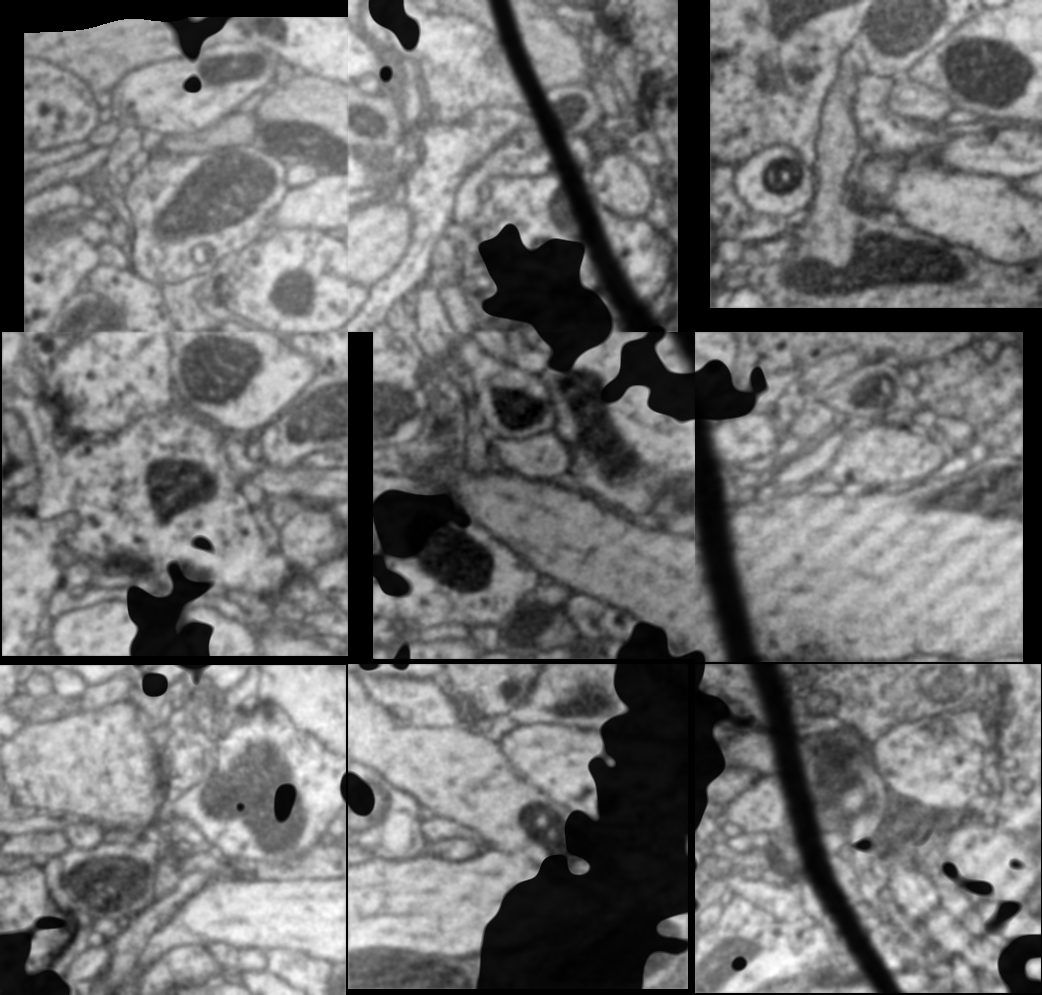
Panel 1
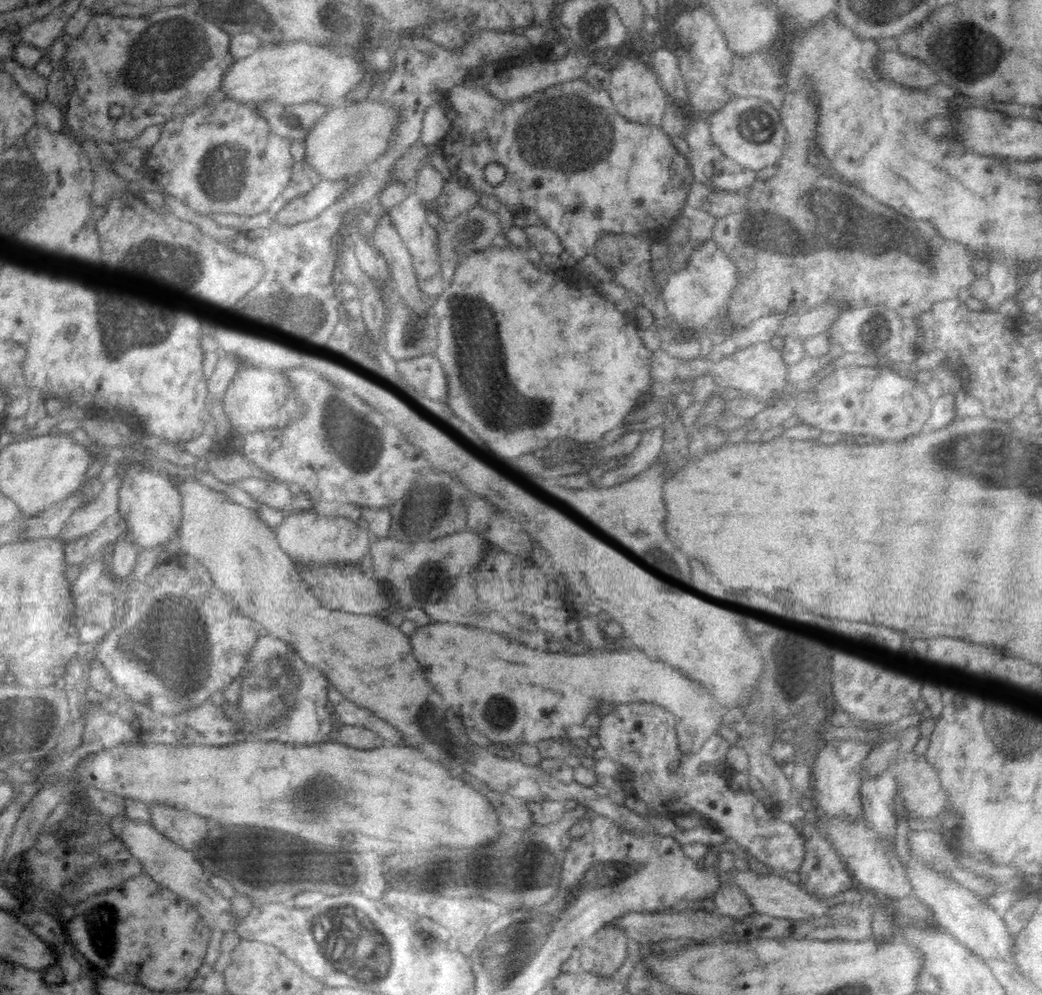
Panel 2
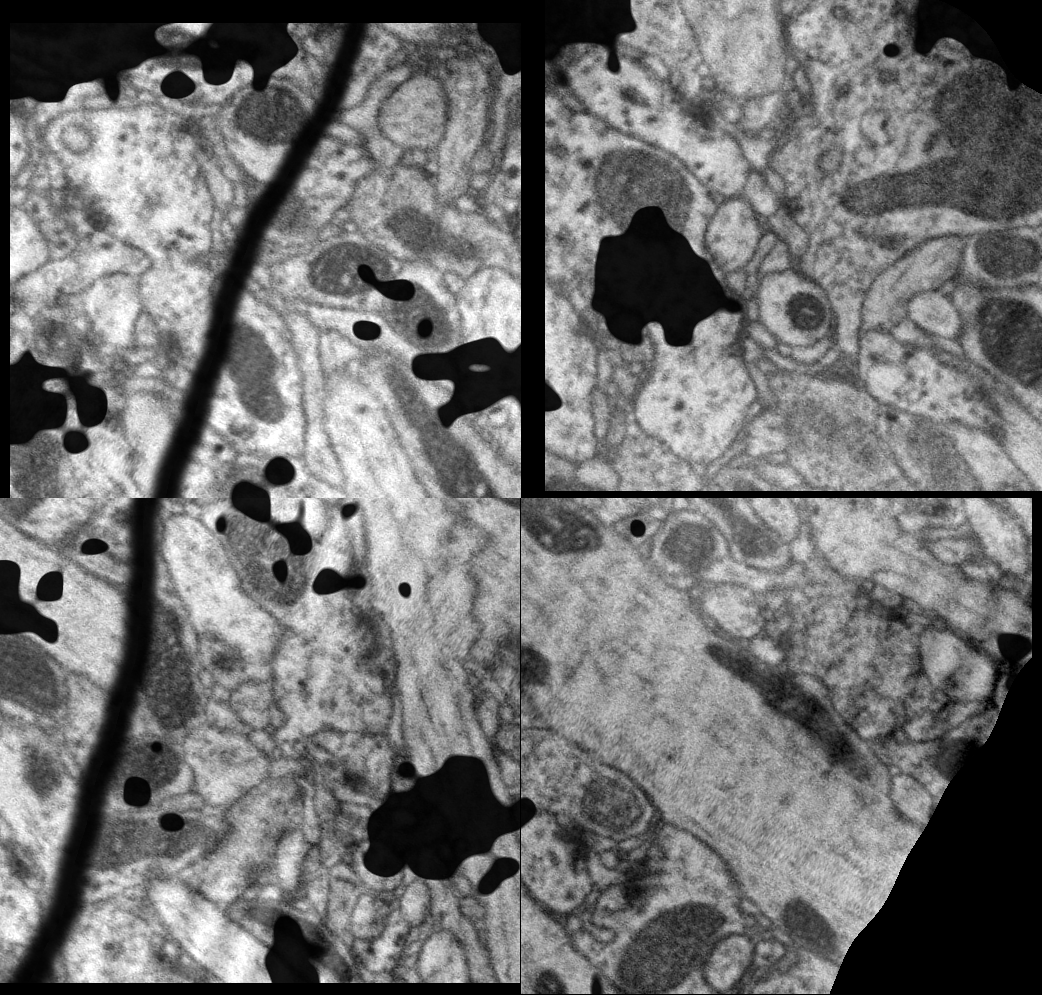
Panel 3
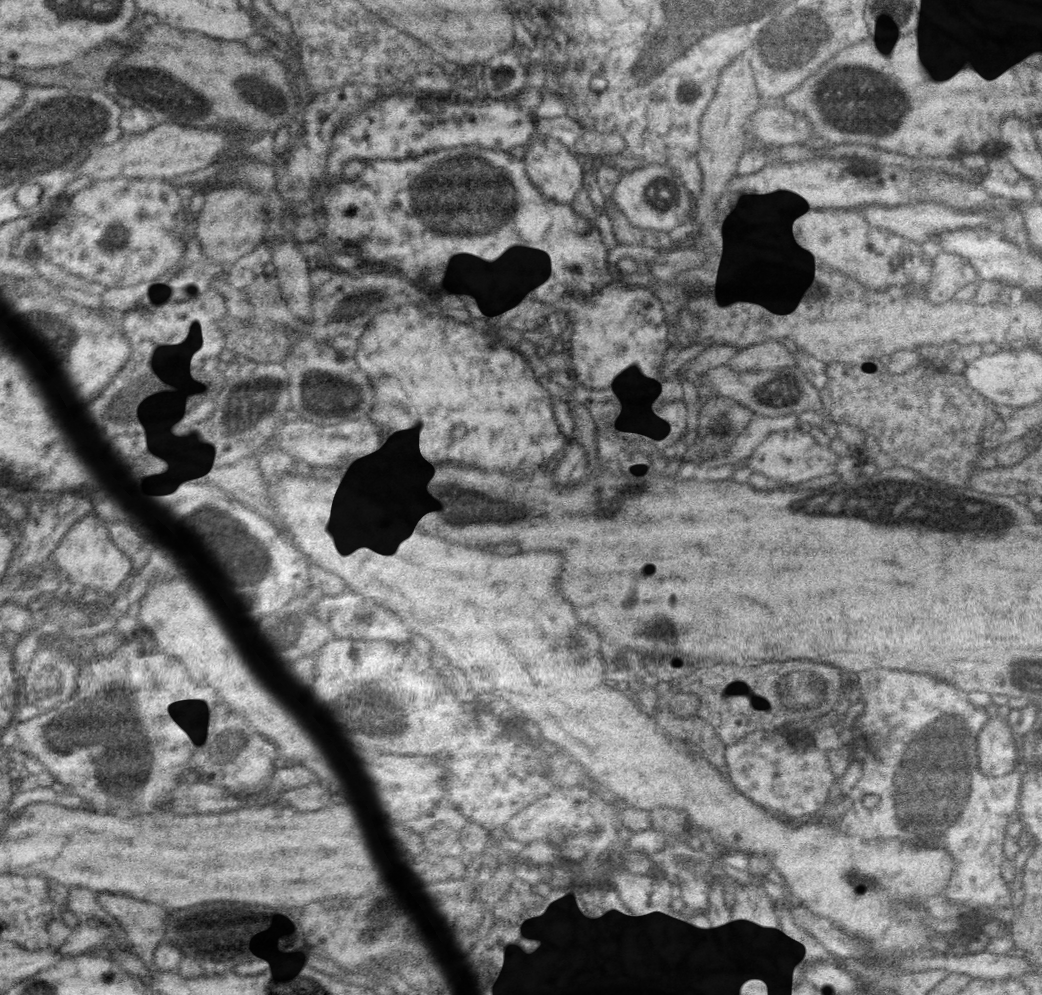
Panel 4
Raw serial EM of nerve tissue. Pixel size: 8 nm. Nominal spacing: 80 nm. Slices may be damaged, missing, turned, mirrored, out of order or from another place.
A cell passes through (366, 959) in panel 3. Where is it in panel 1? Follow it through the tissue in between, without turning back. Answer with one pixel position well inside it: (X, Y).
(888, 949)

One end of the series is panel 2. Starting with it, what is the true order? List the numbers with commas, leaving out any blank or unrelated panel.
2, 1, 4, 3

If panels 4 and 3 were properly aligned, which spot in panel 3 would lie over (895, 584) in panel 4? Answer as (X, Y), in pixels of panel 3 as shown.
(748, 770)

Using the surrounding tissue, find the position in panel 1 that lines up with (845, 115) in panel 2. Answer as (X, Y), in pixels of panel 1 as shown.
(879, 149)

